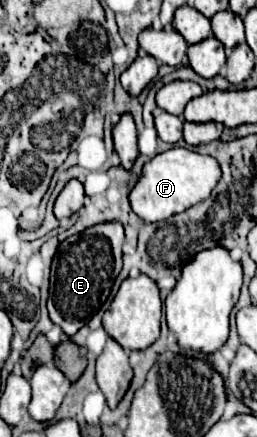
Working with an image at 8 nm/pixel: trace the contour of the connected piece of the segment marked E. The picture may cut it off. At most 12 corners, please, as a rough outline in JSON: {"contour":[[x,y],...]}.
{"contour":[[124,227],[58,245],[48,313],[72,337],[106,303]]}

